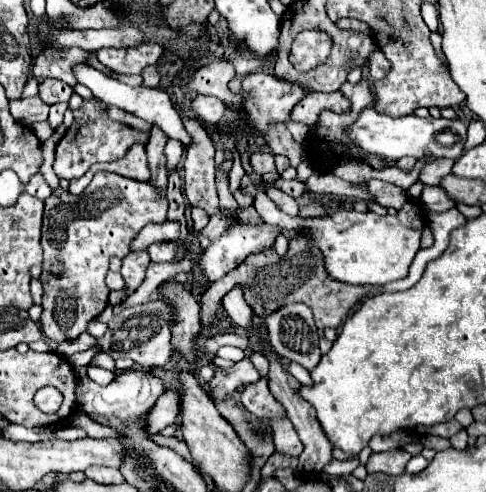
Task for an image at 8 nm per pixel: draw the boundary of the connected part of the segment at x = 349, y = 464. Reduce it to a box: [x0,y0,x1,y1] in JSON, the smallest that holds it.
[323,458,360,476]

